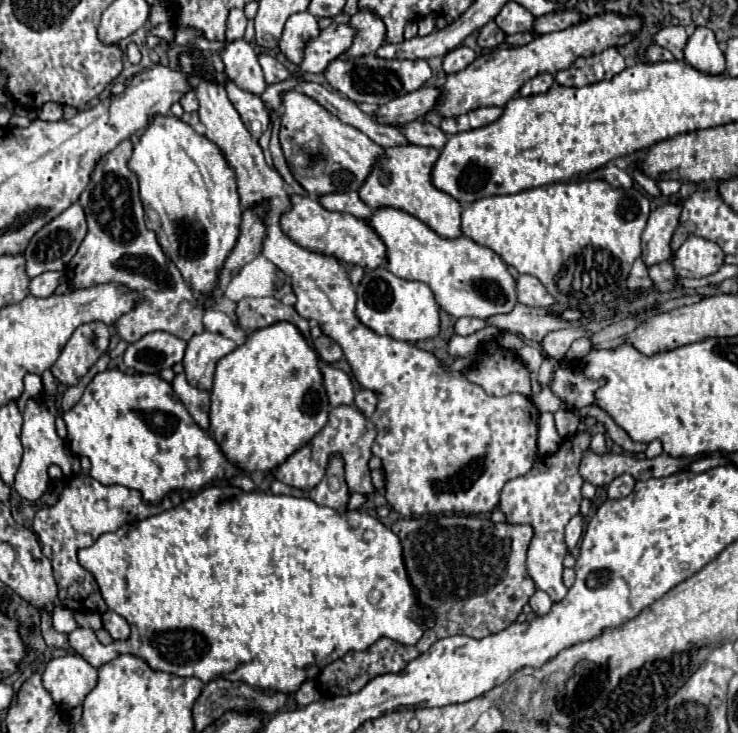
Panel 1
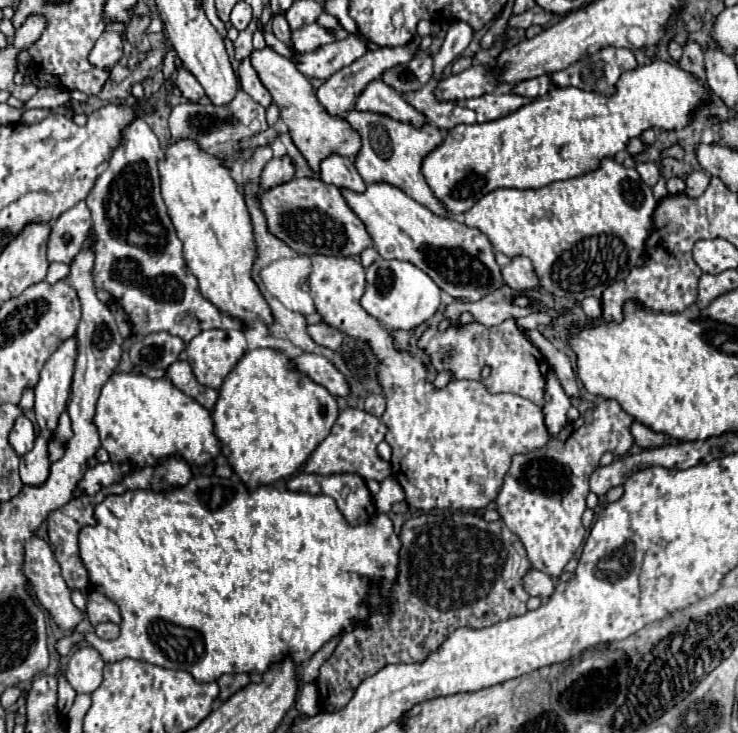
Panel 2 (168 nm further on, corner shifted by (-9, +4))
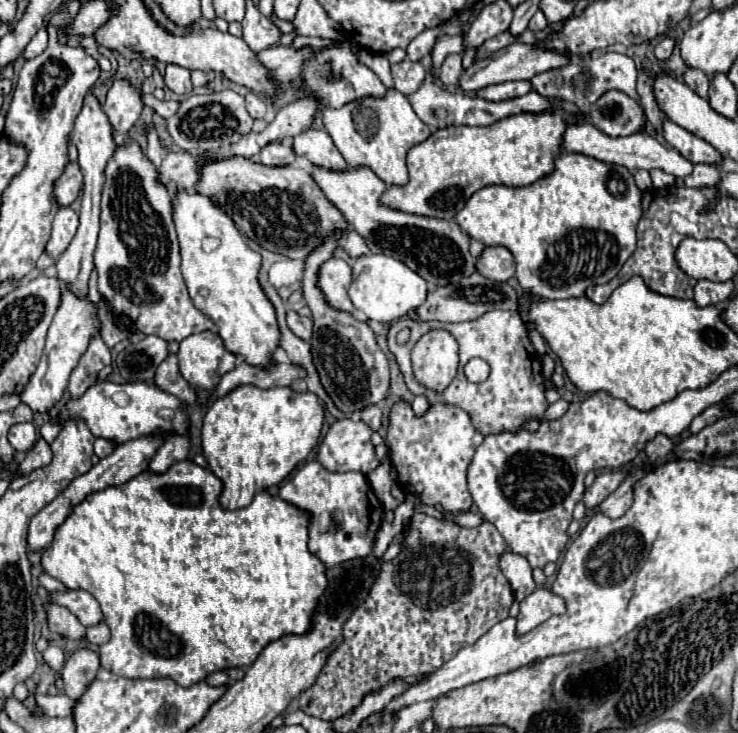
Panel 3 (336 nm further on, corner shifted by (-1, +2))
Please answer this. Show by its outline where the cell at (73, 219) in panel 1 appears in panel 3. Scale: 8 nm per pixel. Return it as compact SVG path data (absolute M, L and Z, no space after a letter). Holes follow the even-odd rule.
M61 207L53 219L53 231L47 243L47 253L53 259L57 259L69 247L71 239L75 237L77 225L79 225L79 215L71 207Z

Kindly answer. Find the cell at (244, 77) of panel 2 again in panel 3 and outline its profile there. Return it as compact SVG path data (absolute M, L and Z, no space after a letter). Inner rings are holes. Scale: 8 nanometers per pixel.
M249 93L249 95L245 97L245 101L247 101L247 111L249 111L249 115L251 115L253 119L263 119L263 117L265 117L267 103L265 103L259 95Z

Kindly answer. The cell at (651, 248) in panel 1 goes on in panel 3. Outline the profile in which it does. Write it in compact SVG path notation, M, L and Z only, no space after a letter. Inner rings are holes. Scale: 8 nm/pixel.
M695 165L693 173L677 179L677 183L689 183L689 187L703 187L703 185L715 185L719 179L721 173L717 165Z

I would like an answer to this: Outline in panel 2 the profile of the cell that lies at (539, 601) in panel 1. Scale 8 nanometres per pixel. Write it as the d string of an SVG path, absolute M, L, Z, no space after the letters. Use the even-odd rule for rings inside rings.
M531 569L527 575L525 575L525 589L529 595L533 597L541 597L541 599L549 599L555 591L555 583L551 581L549 575L537 571L537 569Z

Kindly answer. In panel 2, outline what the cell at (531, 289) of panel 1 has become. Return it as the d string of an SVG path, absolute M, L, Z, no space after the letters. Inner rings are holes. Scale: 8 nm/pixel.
M513 257L507 267L503 267L503 279L515 291L537 289L539 279L533 269L533 263L527 257Z

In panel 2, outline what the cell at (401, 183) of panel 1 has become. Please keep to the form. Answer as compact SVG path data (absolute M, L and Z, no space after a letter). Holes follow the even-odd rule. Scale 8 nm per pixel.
M349 111L347 121L351 123L353 129L359 131L363 139L363 147L355 159L355 167L365 179L367 185L373 183L389 183L397 189L401 189L405 195L415 199L417 203L425 205L439 217L447 217L449 211L447 207L433 195L431 187L427 185L423 173L421 173L421 163L423 159L443 143L443 135L435 125L425 125L423 129L415 129L411 125L393 121L391 117L377 115L377 113L363 113L363 111Z

